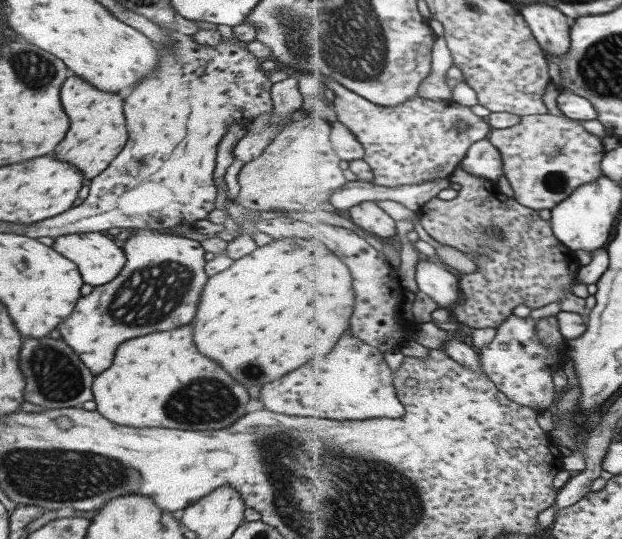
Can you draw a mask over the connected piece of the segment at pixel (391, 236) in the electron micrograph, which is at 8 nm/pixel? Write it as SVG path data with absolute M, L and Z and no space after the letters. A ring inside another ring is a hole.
M378 201L359 203L349 209L346 216L364 232L373 233L389 242L396 240L397 222L386 210L383 210Z

